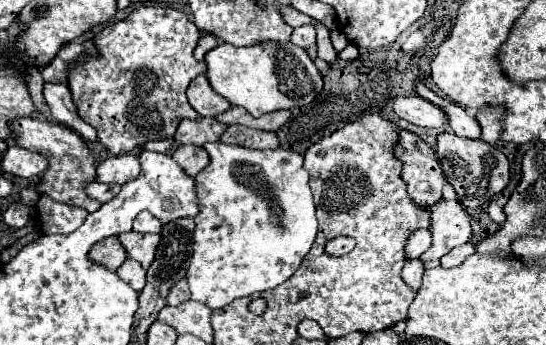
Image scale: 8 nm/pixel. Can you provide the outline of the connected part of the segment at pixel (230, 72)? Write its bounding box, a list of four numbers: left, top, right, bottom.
[206,43,322,117]

